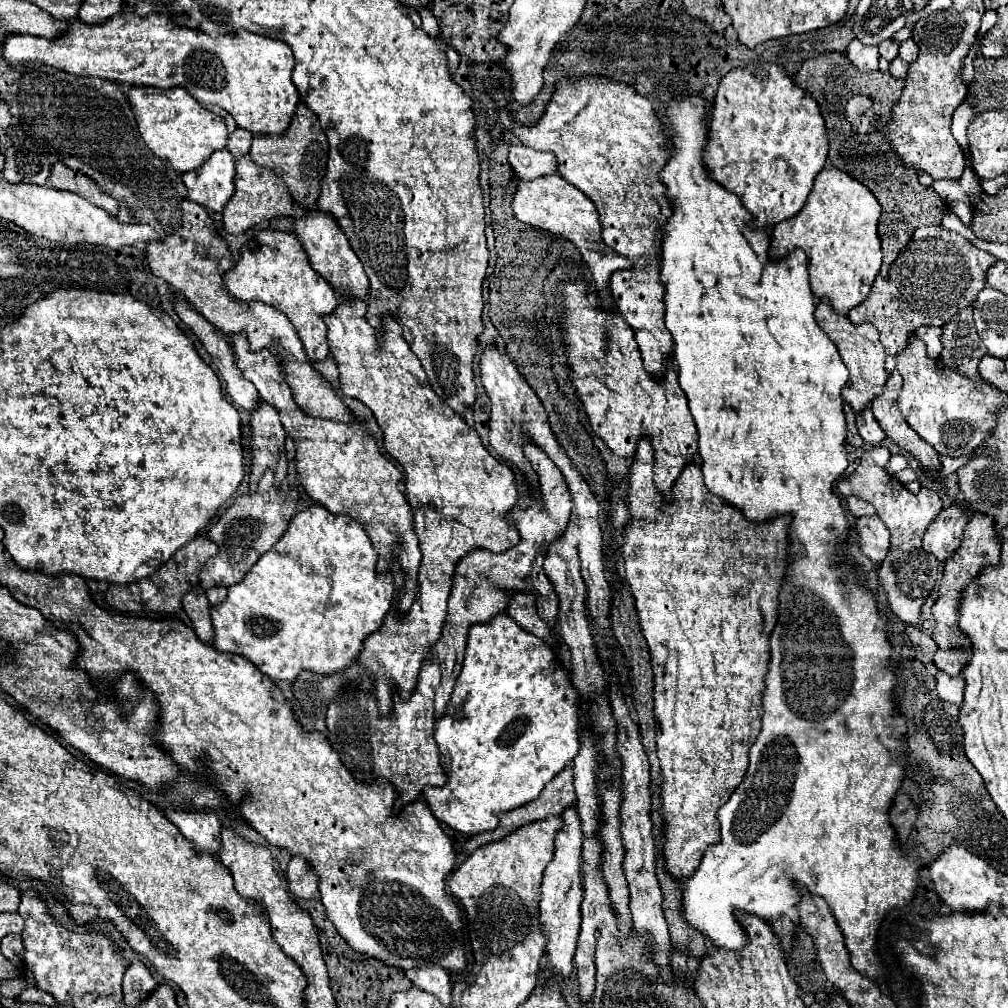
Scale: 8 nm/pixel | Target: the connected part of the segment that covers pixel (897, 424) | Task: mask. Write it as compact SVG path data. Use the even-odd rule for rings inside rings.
M894 369L888 375L884 391L872 399L870 409L876 417L876 421L880 423L880 427L884 429L884 433L892 441L896 441L906 453L912 453L920 461L920 467L926 467L934 473L942 467L938 461L938 453L932 449L930 443L926 443L922 437L918 437L918 433L906 423L906 419L898 411L896 399L898 399L900 389L902 389L902 375L898 369Z

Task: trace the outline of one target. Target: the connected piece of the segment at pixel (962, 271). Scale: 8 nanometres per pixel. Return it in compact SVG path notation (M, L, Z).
M920 227L914 231L908 245L890 265L886 277L878 275L862 305L850 309L852 323L872 323L880 333L880 343L888 355L896 355L904 345L908 333L918 325L946 325L952 315L974 303L978 291L986 285L986 267L996 259L976 249L962 235L936 227Z

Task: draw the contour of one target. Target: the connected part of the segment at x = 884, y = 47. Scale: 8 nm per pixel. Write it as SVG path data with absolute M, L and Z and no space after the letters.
M894 39L882 41L882 43L878 45L878 49L880 49L880 55L882 55L884 59L888 59L888 61L892 61L892 59L898 55L898 43L896 43Z

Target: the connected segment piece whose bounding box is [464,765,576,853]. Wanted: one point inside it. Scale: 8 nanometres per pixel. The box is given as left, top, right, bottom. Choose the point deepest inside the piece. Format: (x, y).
(558, 794)

